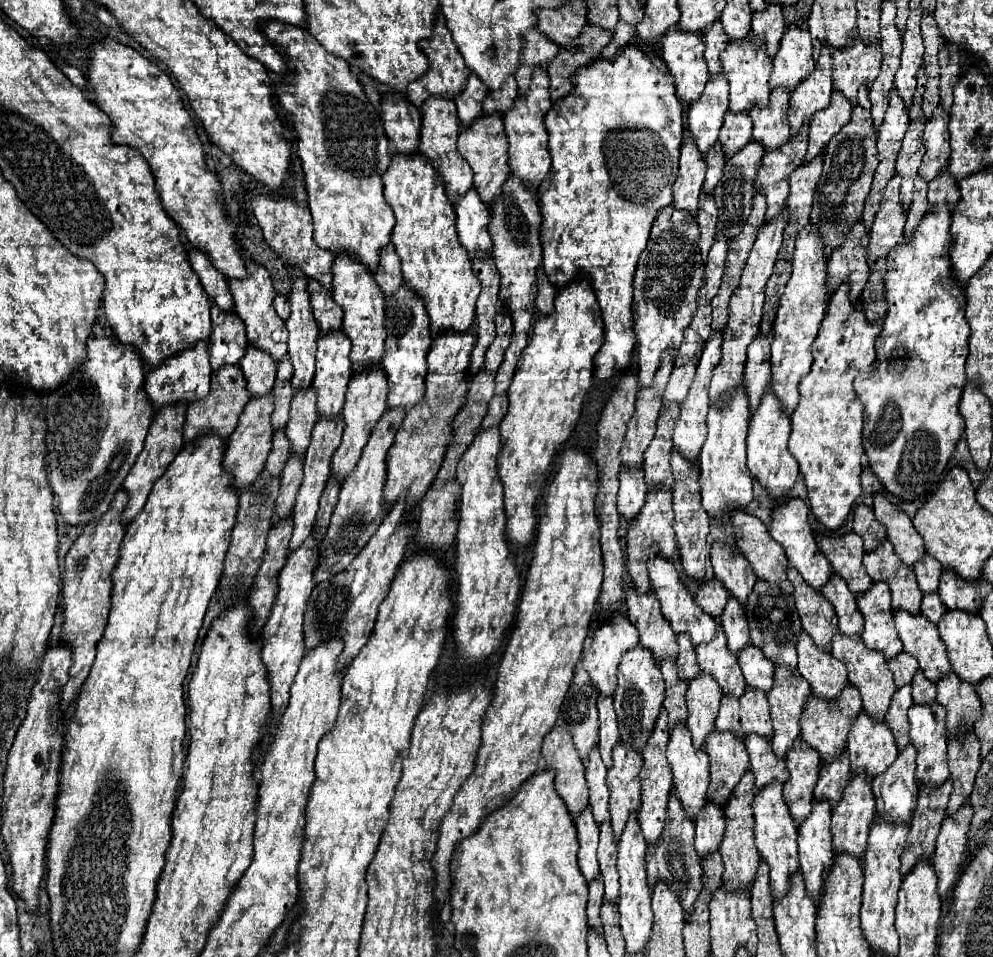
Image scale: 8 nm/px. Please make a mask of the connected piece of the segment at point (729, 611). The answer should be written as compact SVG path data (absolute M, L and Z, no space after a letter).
M729 598L723 614L719 616L719 626L725 632L727 648L733 654L739 654L749 644L749 628L747 628L745 612L735 598Z

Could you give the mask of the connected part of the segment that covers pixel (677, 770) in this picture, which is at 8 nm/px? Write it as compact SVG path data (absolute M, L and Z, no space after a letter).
M685 724L671 730L671 740L665 754L673 772L673 790L687 816L695 820L705 806L705 792L709 786L709 756L705 750L693 748Z

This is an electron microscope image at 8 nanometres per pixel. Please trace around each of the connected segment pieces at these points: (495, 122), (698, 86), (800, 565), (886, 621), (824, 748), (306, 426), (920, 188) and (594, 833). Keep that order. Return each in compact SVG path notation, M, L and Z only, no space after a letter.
M491 114L491 116L481 116L481 120L477 120L473 126L463 128L459 134L459 144L457 144L459 154L469 162L471 170L473 170L473 186L479 192L479 198L491 206L493 200L501 194L501 188L505 184L505 178L509 178L511 170L507 166L507 158L509 158L509 144L507 144L507 136L503 130L503 118L501 114Z
M671 28L661 40L661 58L675 78L677 98L687 104L701 96L709 78L703 50L703 38L699 34L681 32L681 28Z
M793 498L793 500L787 500L783 504L779 504L775 510L773 510L773 524L769 528L771 536L785 548L785 554L787 554L787 560L793 568L799 570L799 574L805 578L805 582L821 592L823 584L831 578L831 566L827 562L827 558L819 552L817 548L817 542L813 538L813 532L811 532L811 526L807 522L807 516L809 516L809 508L807 504L801 500L801 498Z
M875 582L857 602L863 618L863 644L871 650L883 652L885 660L891 660L903 650L903 644L893 626L891 612L891 592L885 582Z
M851 684L841 692L839 700L835 700L835 702L819 700L819 698L811 696L801 714L801 738L819 752L823 764L829 764L829 762L837 760L839 754L845 752L849 728L853 726L853 720L859 712L861 712L861 696L859 696L857 688Z
M313 388L305 392L297 392L291 402L291 418L285 426L285 434L291 442L291 454L293 456L303 456L307 452L309 440L311 440L311 430L315 422L319 420L317 416L317 394Z
M917 176L915 180L915 196L913 196L913 204L907 212L907 224L905 224L905 236L911 240L915 234L915 228L921 224L923 216L927 214L929 204L927 204L927 182L921 180Z
M585 808L583 814L575 822L577 840L579 840L579 868L587 882L593 882L599 876L597 862L597 842L599 842L599 826L593 820L591 808Z

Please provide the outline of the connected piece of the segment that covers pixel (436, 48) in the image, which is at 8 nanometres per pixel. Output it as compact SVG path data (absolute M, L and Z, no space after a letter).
M437 12L437 20L435 20L435 34L427 40L421 40L419 46L423 48L423 52L429 56L429 72L425 76L421 76L419 80L415 80L413 84L407 86L407 98L413 106L421 106L429 96L439 96L439 98L447 98L447 100L453 100L457 94L463 92L465 88L465 82L467 78L471 76L469 68L465 66L463 62L463 56L459 54L455 42L453 42L453 36L445 24L445 18L441 16L441 12Z

